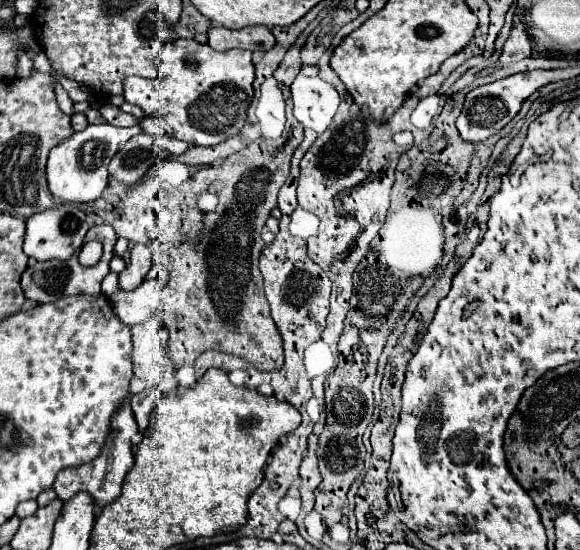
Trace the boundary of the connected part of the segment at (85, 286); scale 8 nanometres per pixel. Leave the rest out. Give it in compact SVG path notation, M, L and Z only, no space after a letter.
M94 225L86 233L86 241L92 241L92 239L96 239L96 241L100 241L104 245L104 255L102 255L100 263L94 265L94 267L82 267L78 263L78 253L72 255L68 261L52 259L52 261L44 261L44 263L42 261L30 263L26 267L26 271L24 271L24 275L22 275L22 291L24 291L26 299L30 299L34 303L50 303L50 301L56 301L56 299L68 297L68 295L98 295L104 277L110 273L108 263L112 259L116 233L108 225Z

